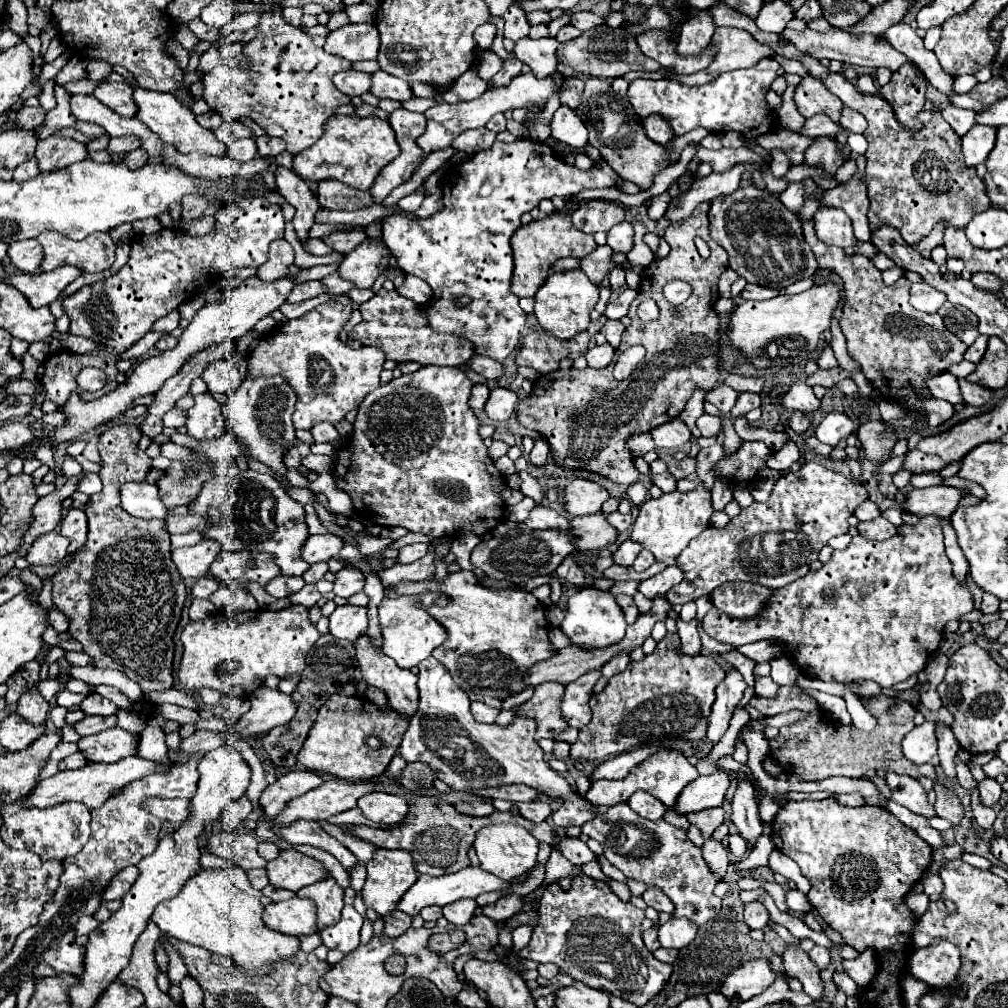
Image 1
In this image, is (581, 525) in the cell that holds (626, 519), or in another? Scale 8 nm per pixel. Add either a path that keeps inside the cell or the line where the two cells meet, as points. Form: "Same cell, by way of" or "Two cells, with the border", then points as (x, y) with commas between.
Two cells, with the border (607, 515), (607, 519), (610, 521), (610, 524), (612, 524), (614, 528), (617, 528), (619, 530), (619, 533)

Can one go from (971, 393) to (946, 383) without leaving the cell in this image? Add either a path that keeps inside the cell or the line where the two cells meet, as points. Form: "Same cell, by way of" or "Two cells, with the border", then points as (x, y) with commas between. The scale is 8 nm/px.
Two cells, with the border (957, 377), (960, 394), (962, 395), (963, 401), (965, 403)

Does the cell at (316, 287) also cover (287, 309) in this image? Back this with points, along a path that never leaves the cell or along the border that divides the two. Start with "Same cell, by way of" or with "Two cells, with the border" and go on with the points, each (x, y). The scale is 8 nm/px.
Two cells, with the border (287, 303), (302, 303), (306, 300), (315, 298), (316, 296), (326, 295)

